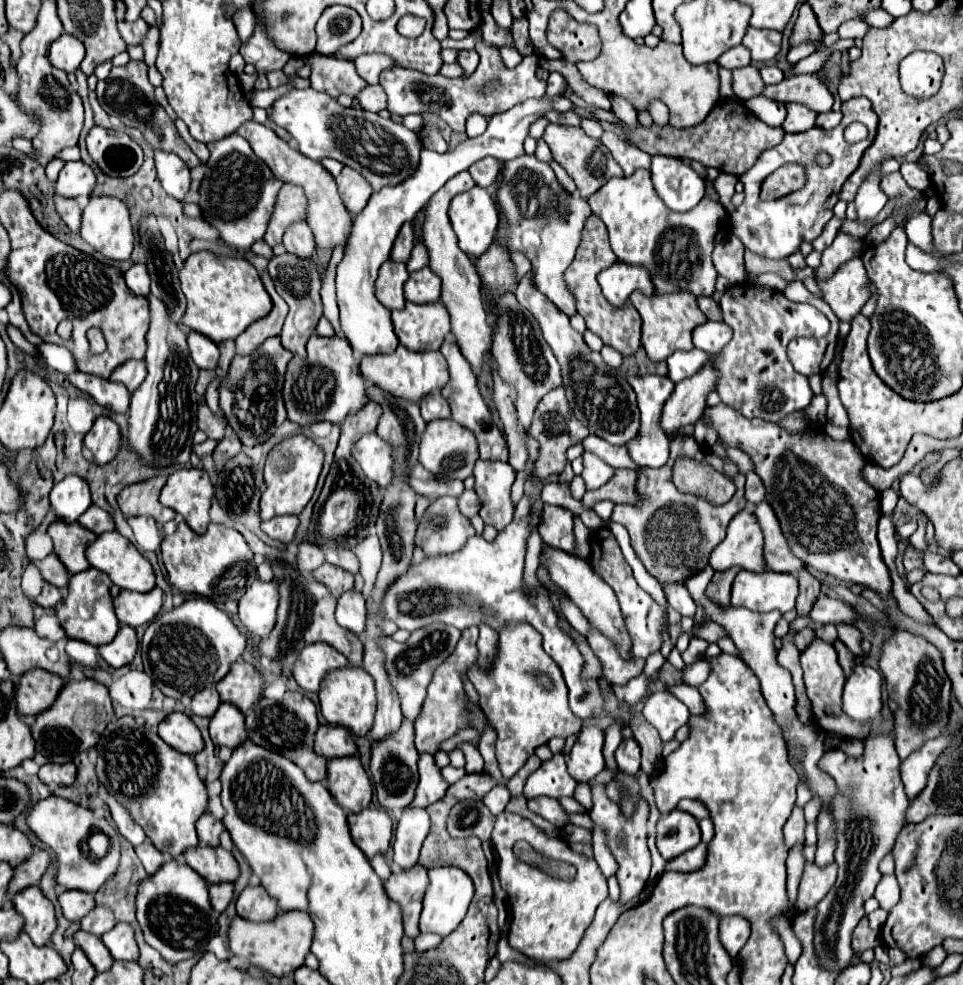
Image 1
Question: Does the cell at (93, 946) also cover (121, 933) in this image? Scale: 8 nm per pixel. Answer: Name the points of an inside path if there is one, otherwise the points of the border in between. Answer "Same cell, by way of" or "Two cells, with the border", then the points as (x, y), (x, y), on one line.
Two cells, with the border (102, 937), (102, 940), (104, 941), (106, 948), (108, 948), (110, 954), (112, 954), (115, 961)

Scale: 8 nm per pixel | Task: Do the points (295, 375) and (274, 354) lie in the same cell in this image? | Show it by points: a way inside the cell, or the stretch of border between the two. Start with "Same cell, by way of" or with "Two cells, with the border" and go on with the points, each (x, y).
Two cells, with the border (287, 418), (286, 409), (282, 398), (282, 388), (284, 385), (284, 376), (286, 373), (287, 365), (288, 362), (292, 359), (293, 355)

